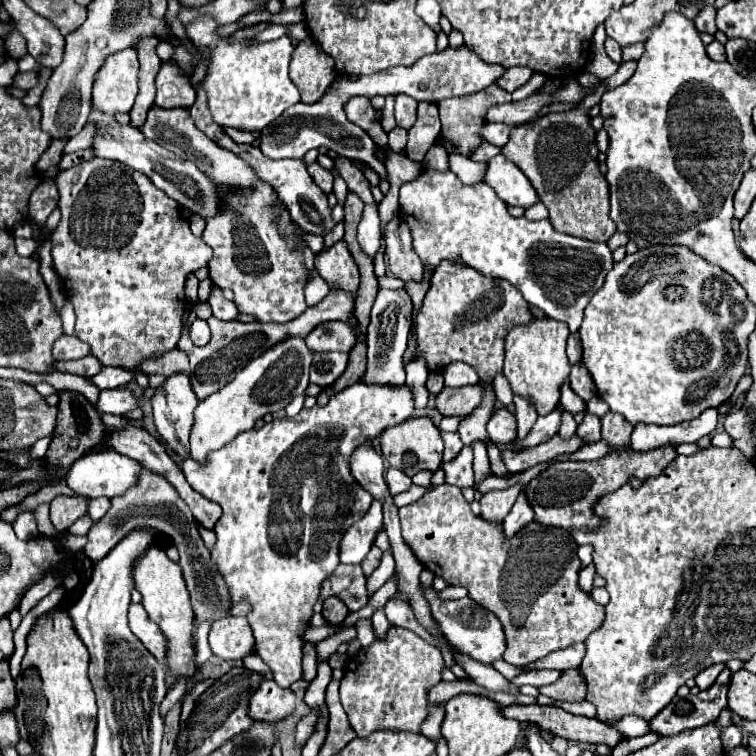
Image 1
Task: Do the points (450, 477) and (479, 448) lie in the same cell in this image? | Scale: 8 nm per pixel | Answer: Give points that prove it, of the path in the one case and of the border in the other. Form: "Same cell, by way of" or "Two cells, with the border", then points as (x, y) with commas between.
Two cells, with the border (471, 447), (474, 454), (474, 487)

